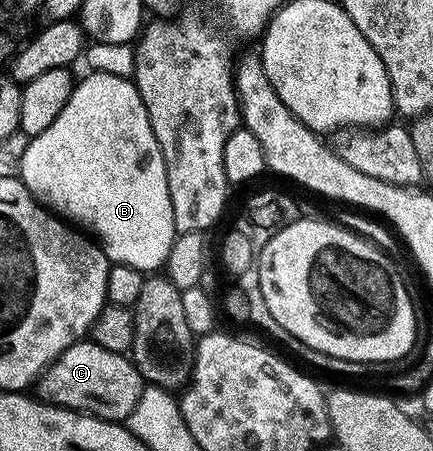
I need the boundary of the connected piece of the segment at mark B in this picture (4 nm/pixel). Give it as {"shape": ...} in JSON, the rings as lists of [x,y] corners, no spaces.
{"shape":[[[111,76],[103,81],[105,83],[99,83],[96,79],[88,79],[85,83],[77,82],[75,84],[70,101],[66,101],[66,109],[62,109],[62,113],[58,113],[58,118],[54,120],[54,125],[50,125],[50,129],[46,129],[42,133],[29,138],[28,147],[20,158],[18,177],[26,185],[28,192],[36,198],[37,203],[51,209],[57,216],[71,221],[77,228],[83,229],[89,236],[99,240],[104,248],[105,255],[108,256],[112,263],[130,265],[139,271],[152,273],[167,264],[168,254],[172,252],[172,248],[178,239],[176,222],[174,221],[174,209],[170,201],[170,189],[168,188],[168,174],[164,164],[164,155],[161,153],[158,141],[154,137],[154,129],[150,125],[148,110],[138,93],[135,82],[131,78],[122,76]]]}

